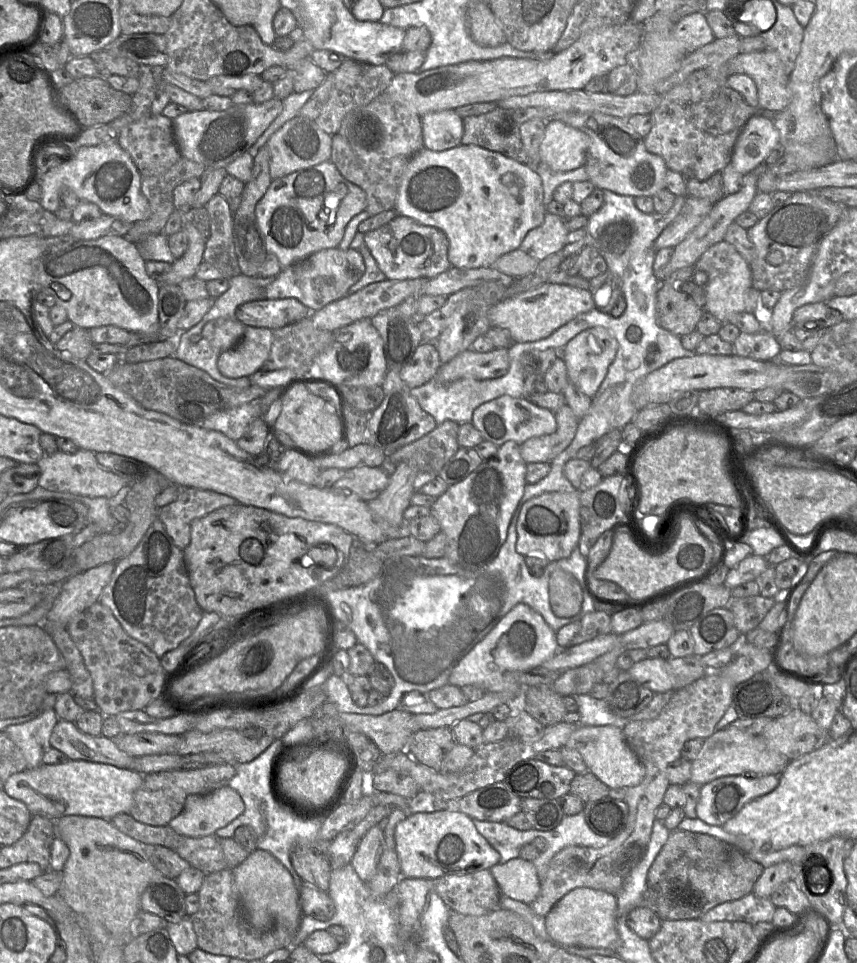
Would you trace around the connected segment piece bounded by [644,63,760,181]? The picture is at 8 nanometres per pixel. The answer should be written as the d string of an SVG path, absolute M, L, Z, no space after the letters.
M727 63L722 68L705 68L693 72L681 84L664 93L659 106L651 113L653 125L644 138L646 149L660 156L668 169L682 173L691 170L704 181L714 173L721 172L729 163L737 138L751 117L760 109L750 106L744 97L726 84Z

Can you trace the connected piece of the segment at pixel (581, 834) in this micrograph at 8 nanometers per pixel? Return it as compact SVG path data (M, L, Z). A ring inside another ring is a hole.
M583 810L576 815L565 815L560 824L550 831L555 832L555 840L552 847L552 855L544 866L544 877L547 874L550 860L561 849L567 846L601 848L612 840L612 838L594 833L589 828Z

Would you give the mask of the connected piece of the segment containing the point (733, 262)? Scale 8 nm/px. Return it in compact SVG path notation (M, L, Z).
M725 240L714 244L699 257L694 269L707 275L707 283L704 286L706 295L704 311L713 314L722 323L728 323L727 318L733 313L746 312L745 295L753 287L752 271L733 245Z

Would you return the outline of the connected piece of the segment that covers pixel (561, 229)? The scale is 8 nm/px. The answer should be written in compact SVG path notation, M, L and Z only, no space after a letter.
M546 212L543 223L527 232L519 249L541 261L561 251L566 244L568 233L564 217Z

